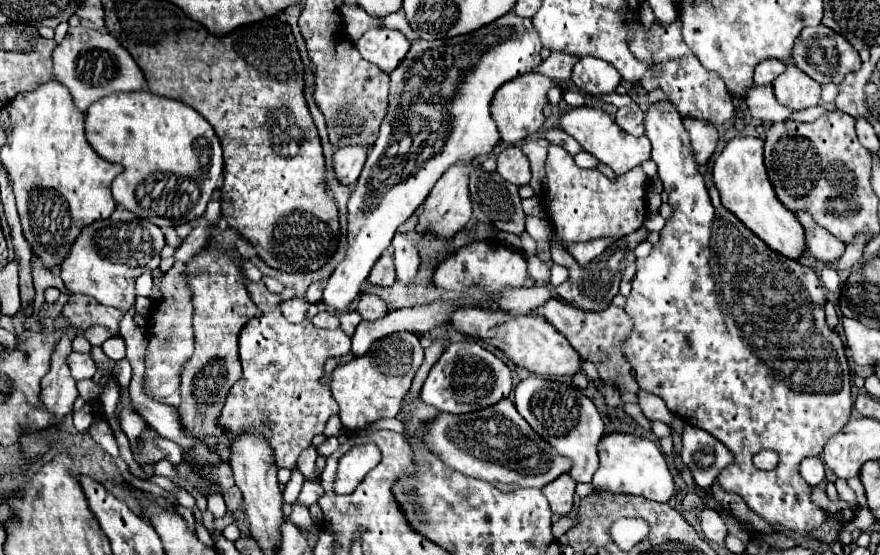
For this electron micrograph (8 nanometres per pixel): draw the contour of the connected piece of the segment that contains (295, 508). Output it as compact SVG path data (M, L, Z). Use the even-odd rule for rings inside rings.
M294 503L292 505L292 513L288 518L290 523L294 523L294 525L300 525L300 527L304 527L306 531L312 531L312 533L318 533L318 527L312 523L312 519L310 519L309 508L306 505L300 505L300 503Z

